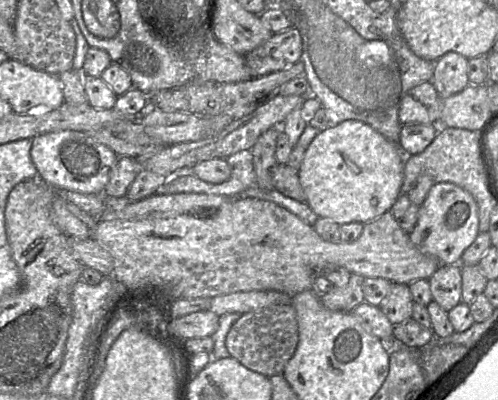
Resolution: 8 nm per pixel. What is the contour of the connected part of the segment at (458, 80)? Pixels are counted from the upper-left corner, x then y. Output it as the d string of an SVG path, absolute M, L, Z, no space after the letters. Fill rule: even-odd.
M448 52L435 63L432 83L444 99L465 89L469 83L468 60L456 52Z

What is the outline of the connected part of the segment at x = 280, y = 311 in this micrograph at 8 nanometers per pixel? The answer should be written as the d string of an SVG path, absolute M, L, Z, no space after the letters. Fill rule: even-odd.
M292 304L269 306L242 314L226 336L226 348L247 369L266 377L282 374L298 345L298 323Z

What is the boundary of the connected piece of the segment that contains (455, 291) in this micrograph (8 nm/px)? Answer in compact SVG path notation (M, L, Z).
M440 265L428 279L433 300L446 312L462 302L461 265Z

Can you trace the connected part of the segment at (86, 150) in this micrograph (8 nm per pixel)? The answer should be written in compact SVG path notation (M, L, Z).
M64 130L32 138L31 159L40 178L49 186L82 194L104 191L118 156L113 150L99 144L82 132Z

